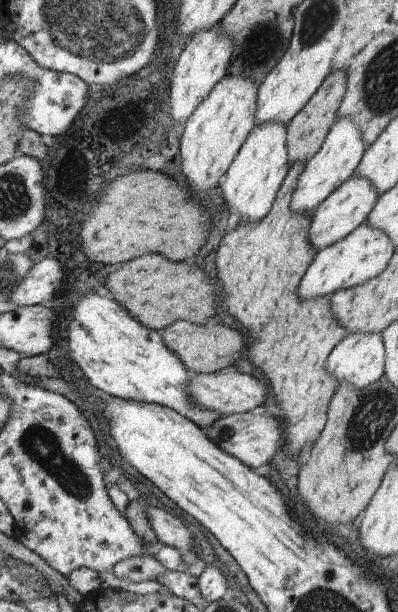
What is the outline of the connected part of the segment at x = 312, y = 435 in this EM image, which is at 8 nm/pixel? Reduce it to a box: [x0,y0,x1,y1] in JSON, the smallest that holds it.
[214,160,349,454]

